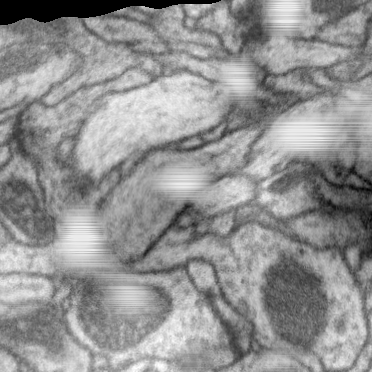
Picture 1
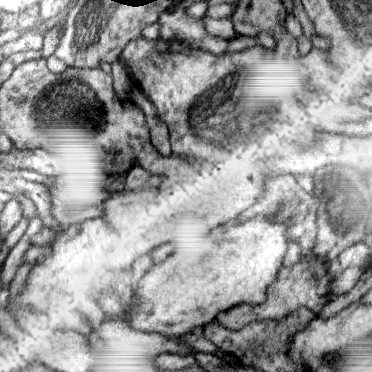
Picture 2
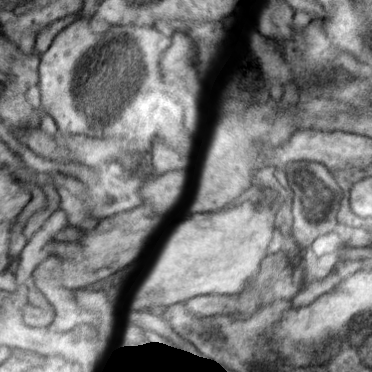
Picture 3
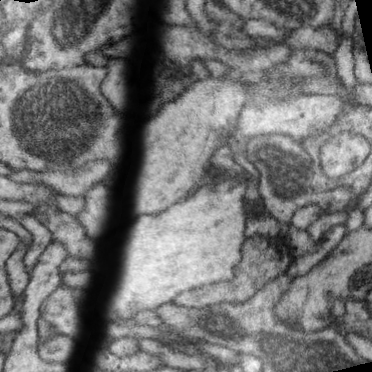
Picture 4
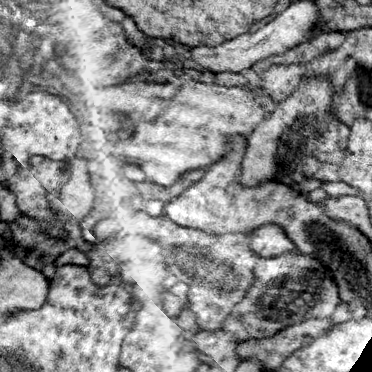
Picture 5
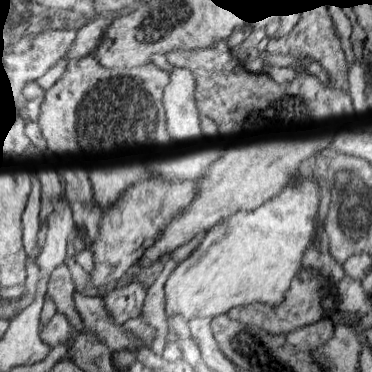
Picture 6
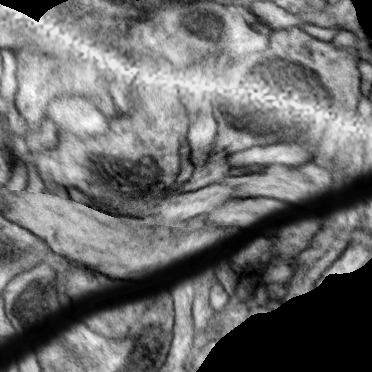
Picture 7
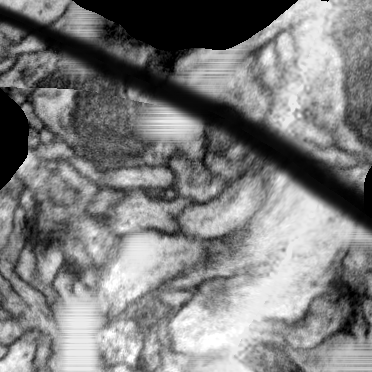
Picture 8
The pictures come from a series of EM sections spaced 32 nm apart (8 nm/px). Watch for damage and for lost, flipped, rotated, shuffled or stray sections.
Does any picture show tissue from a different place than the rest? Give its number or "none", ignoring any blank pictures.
5

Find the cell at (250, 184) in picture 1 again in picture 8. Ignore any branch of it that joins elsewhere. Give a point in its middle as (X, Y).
(237, 206)

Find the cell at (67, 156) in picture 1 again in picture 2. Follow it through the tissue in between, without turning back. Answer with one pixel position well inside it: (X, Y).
(294, 254)

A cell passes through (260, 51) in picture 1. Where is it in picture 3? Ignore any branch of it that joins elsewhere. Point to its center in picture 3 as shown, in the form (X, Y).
(83, 346)

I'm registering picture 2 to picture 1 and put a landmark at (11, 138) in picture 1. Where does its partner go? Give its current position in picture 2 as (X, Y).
(337, 275)

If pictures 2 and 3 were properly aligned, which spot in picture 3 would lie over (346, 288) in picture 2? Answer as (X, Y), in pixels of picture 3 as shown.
(319, 276)

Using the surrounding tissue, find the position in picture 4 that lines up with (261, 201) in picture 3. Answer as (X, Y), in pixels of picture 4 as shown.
(219, 188)

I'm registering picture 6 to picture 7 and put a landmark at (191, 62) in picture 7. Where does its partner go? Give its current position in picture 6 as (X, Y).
(189, 45)

